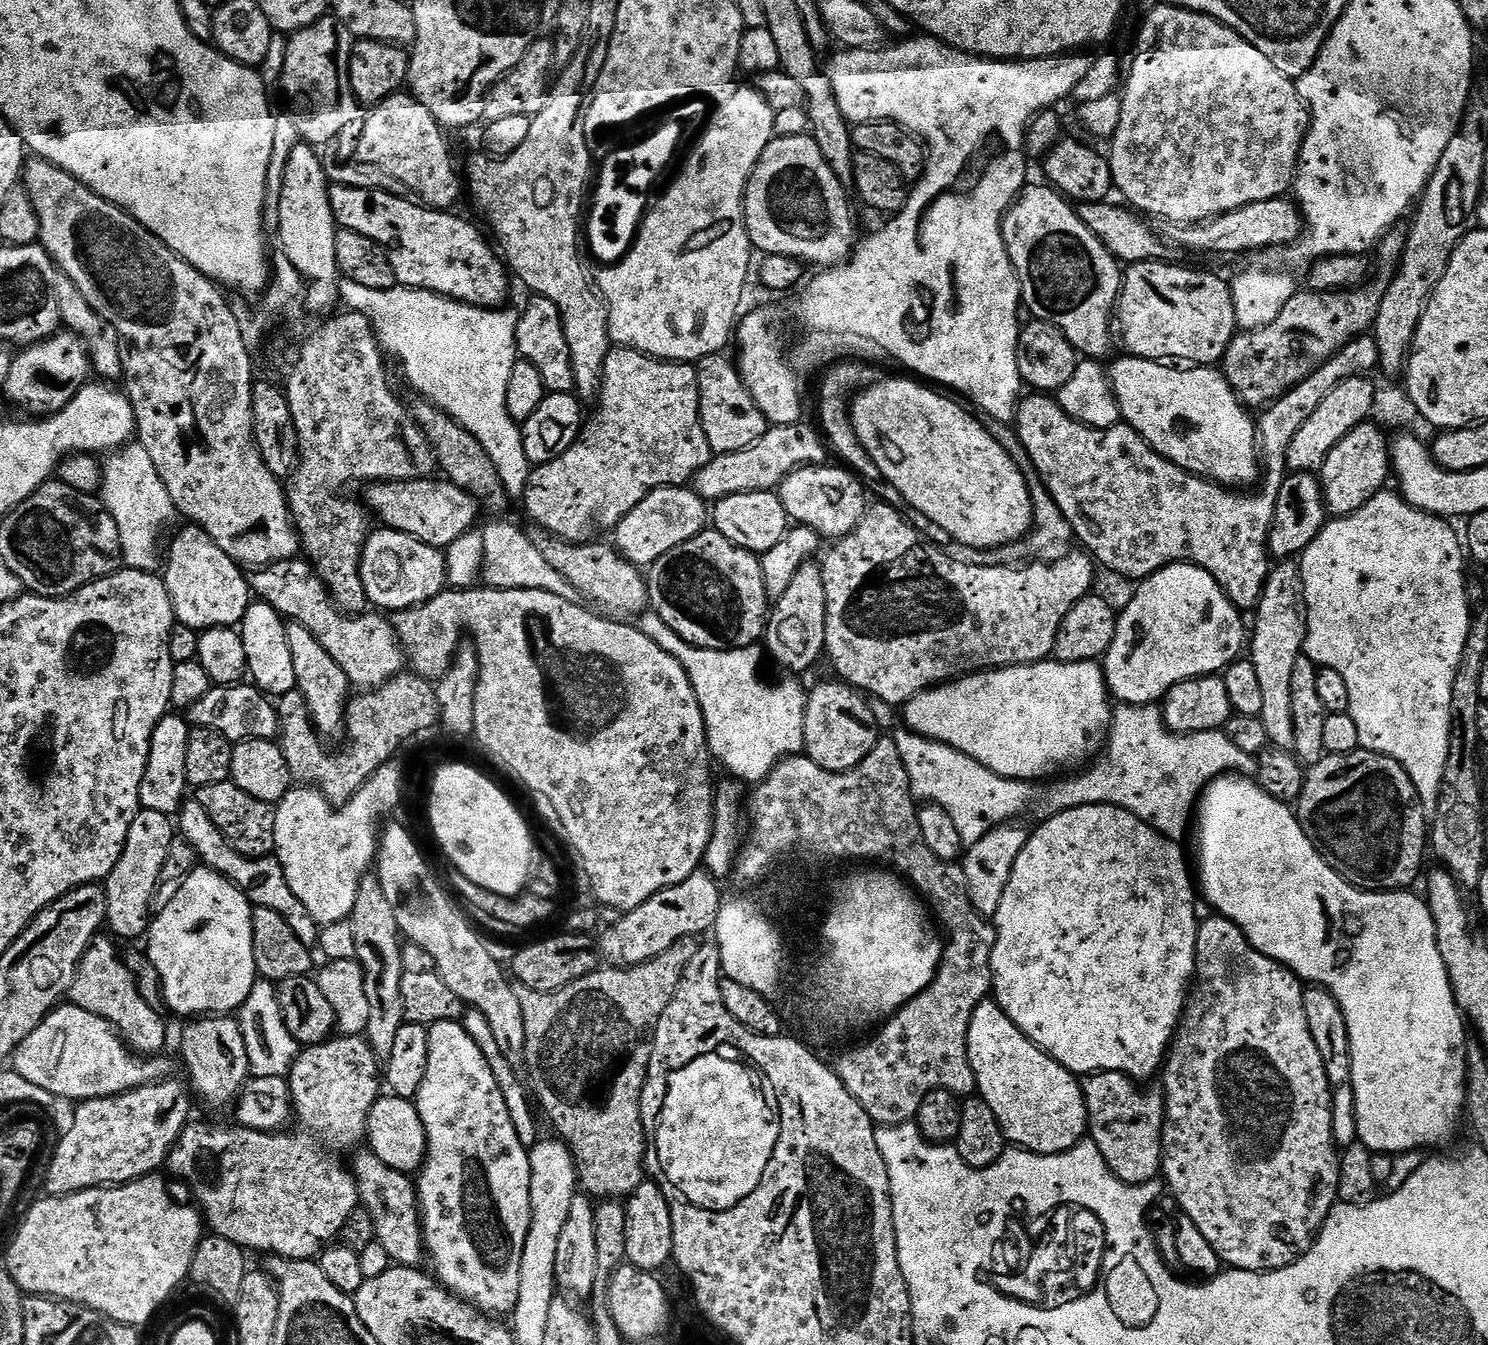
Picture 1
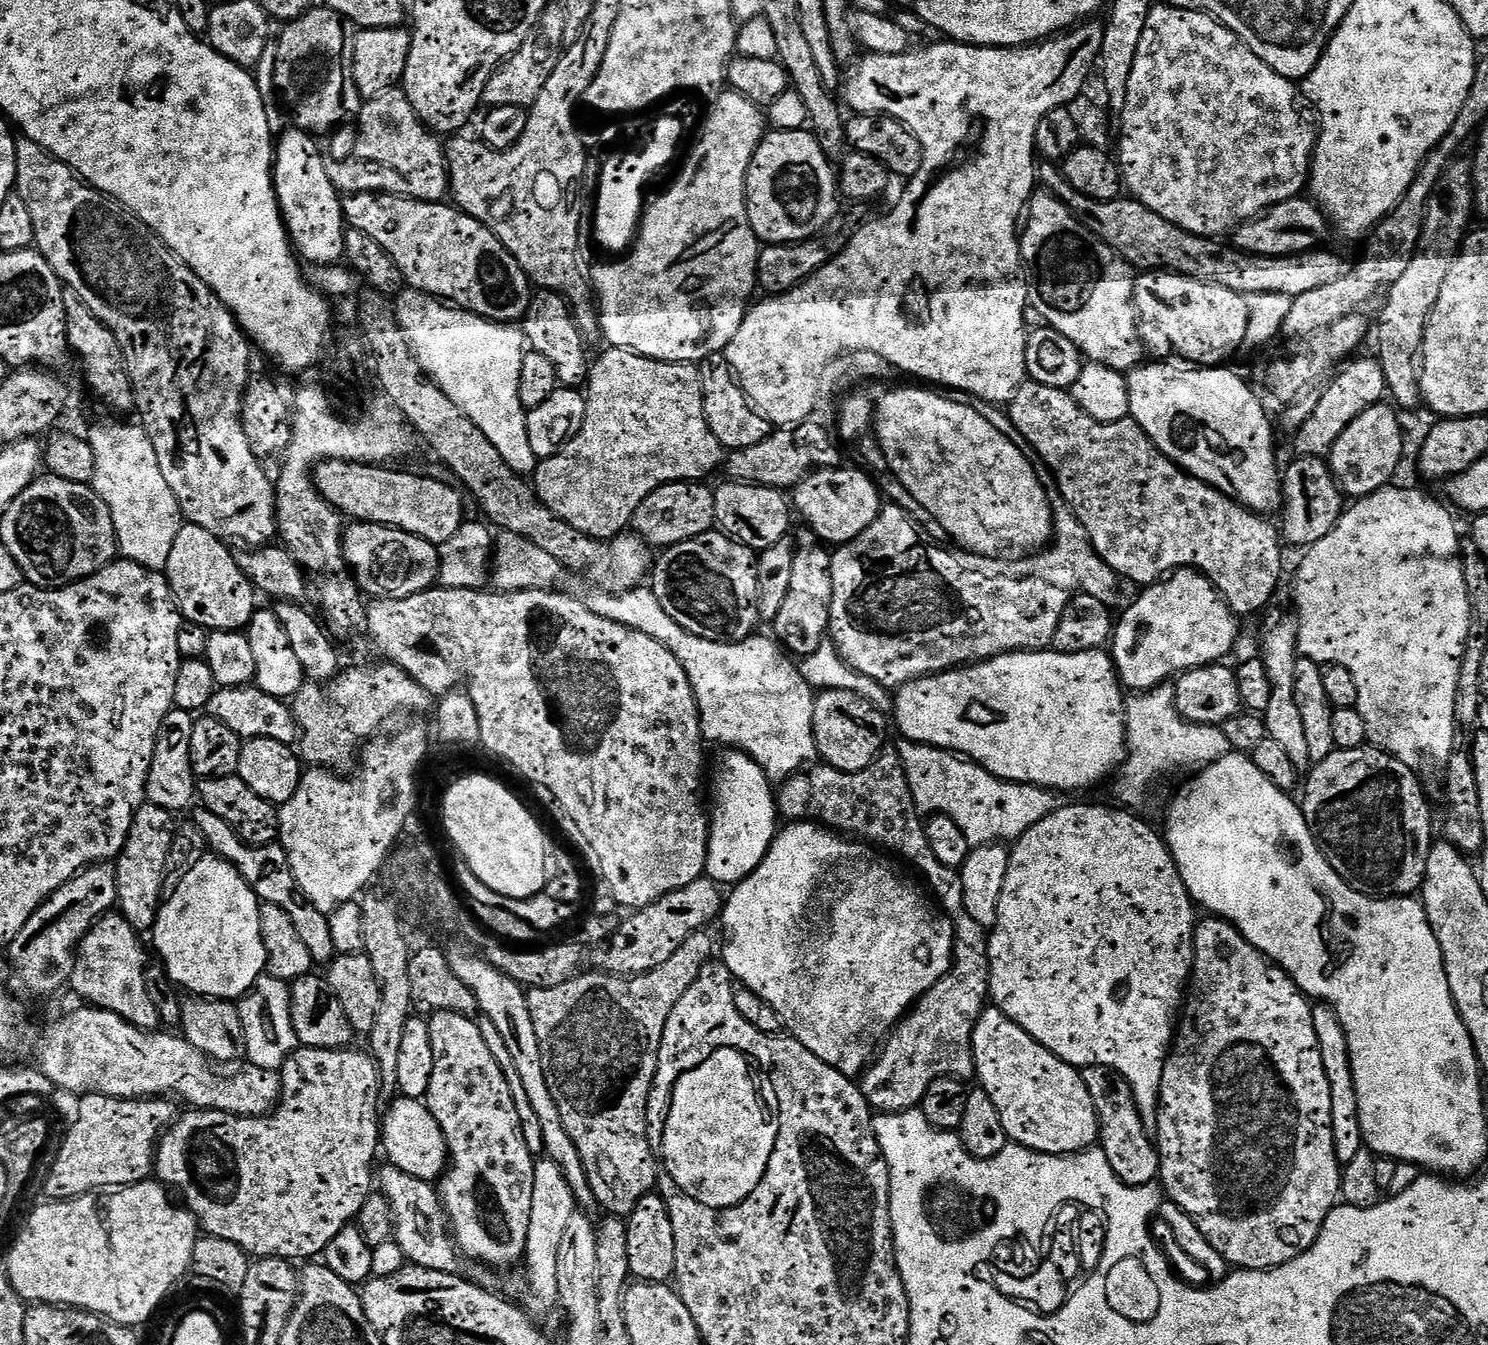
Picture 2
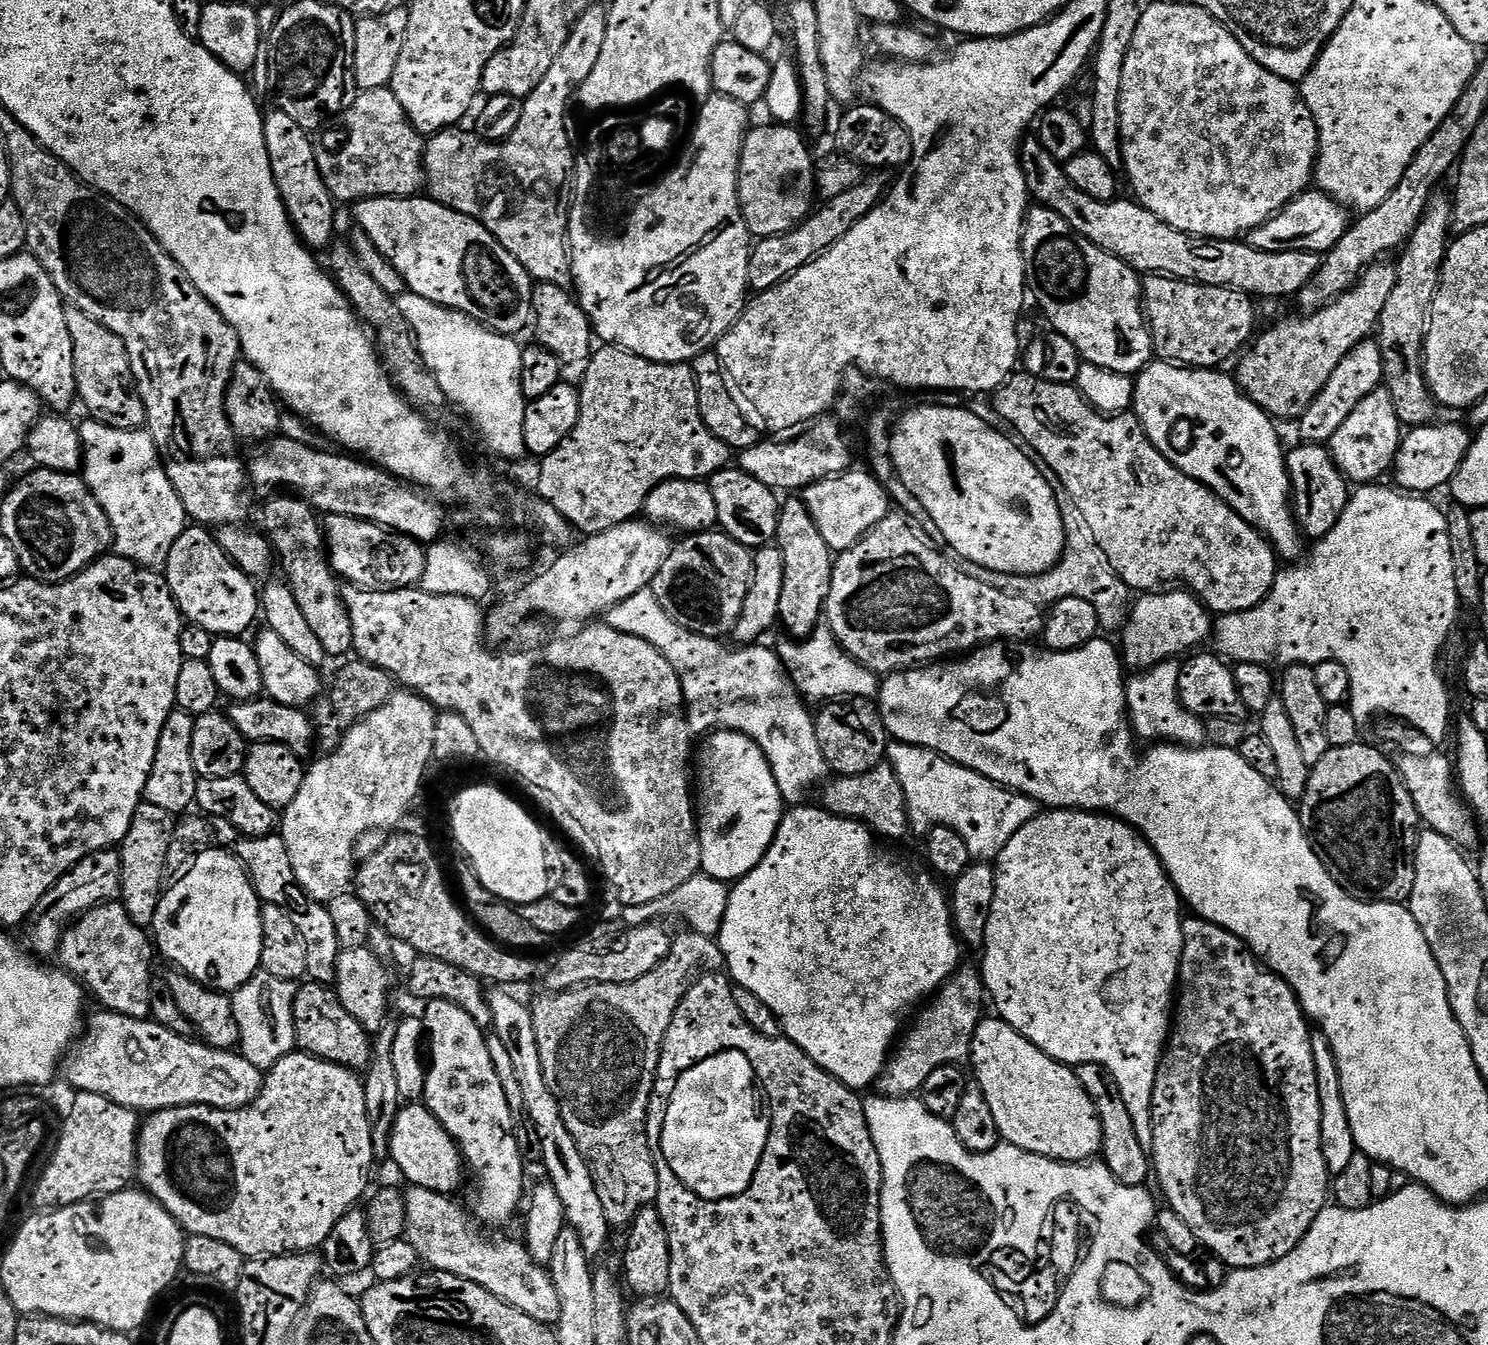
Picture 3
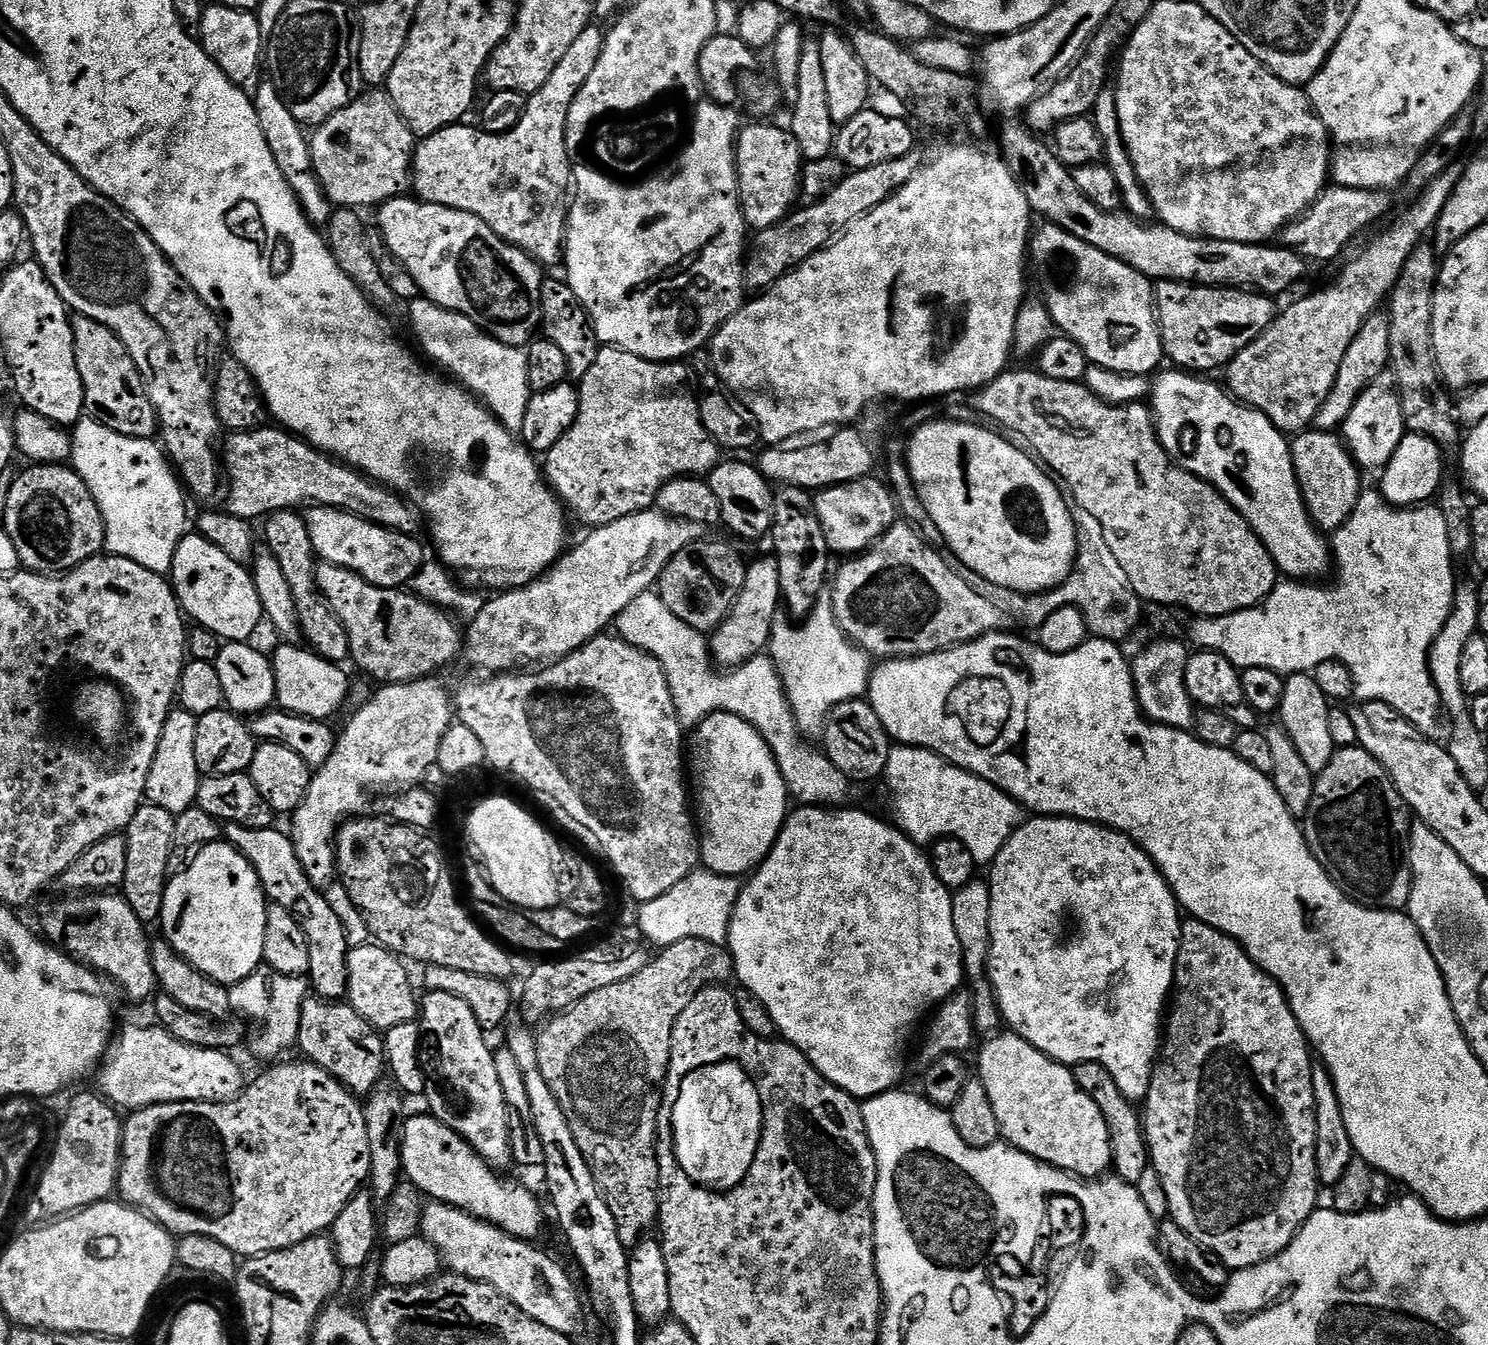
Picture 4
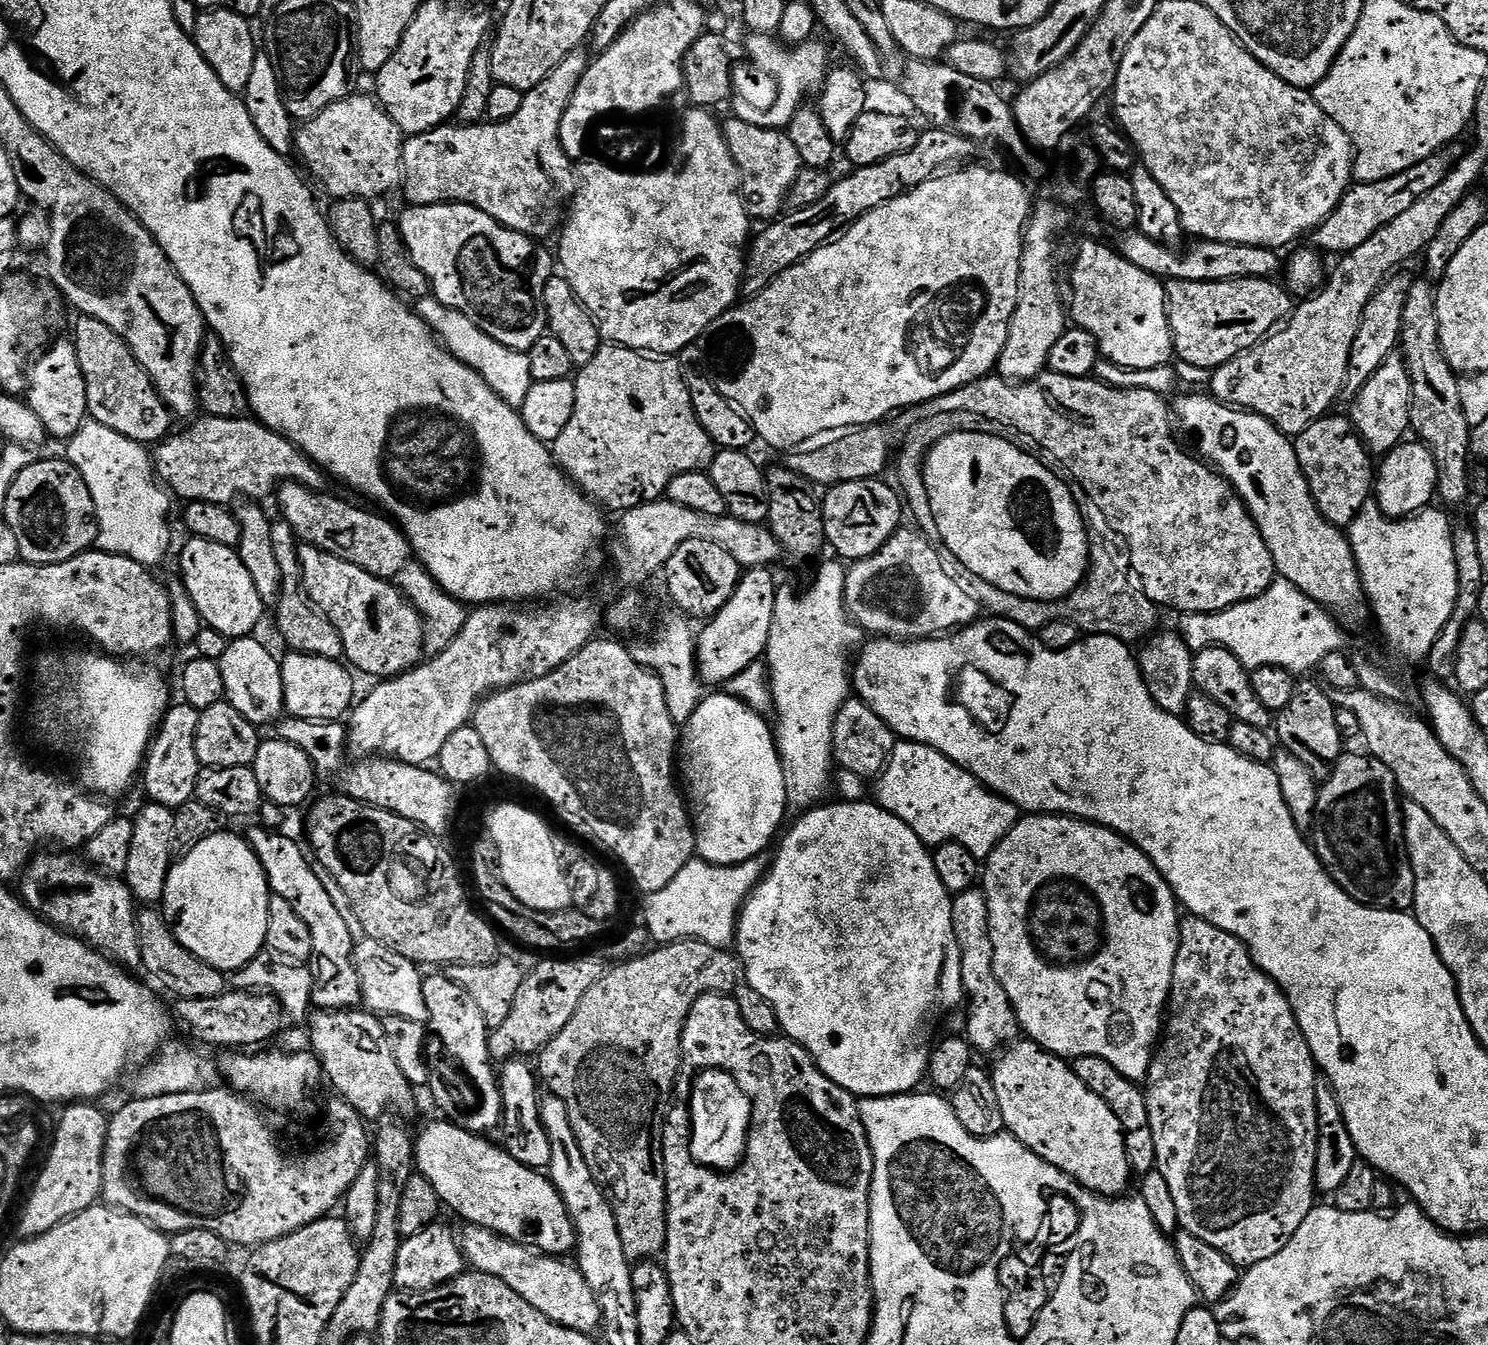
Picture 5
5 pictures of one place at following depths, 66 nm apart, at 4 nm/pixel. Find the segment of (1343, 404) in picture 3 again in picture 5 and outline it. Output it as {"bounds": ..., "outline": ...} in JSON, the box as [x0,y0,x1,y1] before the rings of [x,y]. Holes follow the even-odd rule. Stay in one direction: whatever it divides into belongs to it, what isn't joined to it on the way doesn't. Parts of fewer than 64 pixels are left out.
{"bounds":[1343,274,1413,398],"outline":[[[1393,274],[1384,281],[1382,287],[1366,302],[1366,310],[1362,310],[1362,318],[1358,326],[1358,334],[1354,334],[1354,346],[1350,350],[1350,362],[1346,370],[1346,382],[1343,395],[1354,398],[1374,378],[1374,370],[1386,362],[1386,358],[1397,351],[1402,330],[1402,309],[1406,306],[1406,294],[1410,290],[1413,277]]]}

